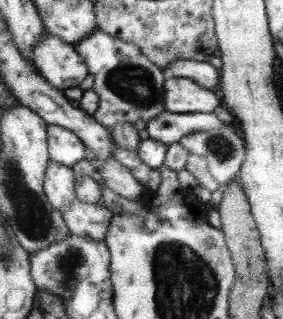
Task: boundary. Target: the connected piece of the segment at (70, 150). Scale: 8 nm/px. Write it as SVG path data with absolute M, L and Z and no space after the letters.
M49 124L47 134L51 161L72 168L86 158L86 146L73 131Z

